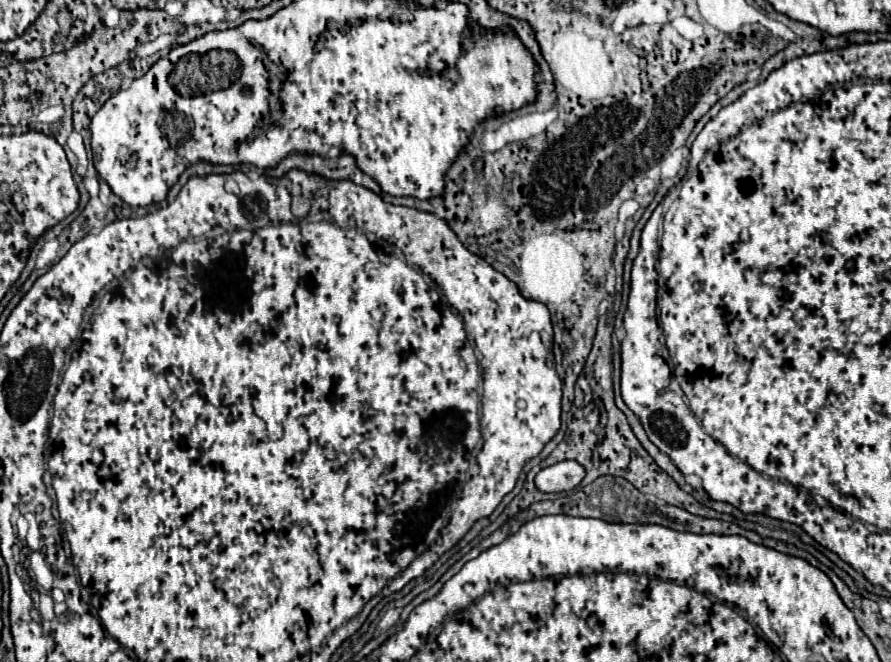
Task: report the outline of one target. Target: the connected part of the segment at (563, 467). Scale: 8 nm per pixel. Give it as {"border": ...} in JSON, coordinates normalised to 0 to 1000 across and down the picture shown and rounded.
{"border":[[[633,696],[608,708],[602,718],[599,730],[608,745],[633,745],[642,742],[653,724],[655,724],[655,705],[642,696]]]}

